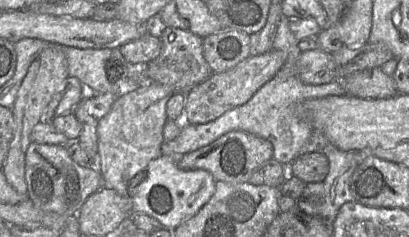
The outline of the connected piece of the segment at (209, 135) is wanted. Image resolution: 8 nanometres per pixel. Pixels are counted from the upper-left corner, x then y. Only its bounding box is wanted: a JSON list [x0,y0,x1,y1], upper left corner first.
[162,16,345,166]

